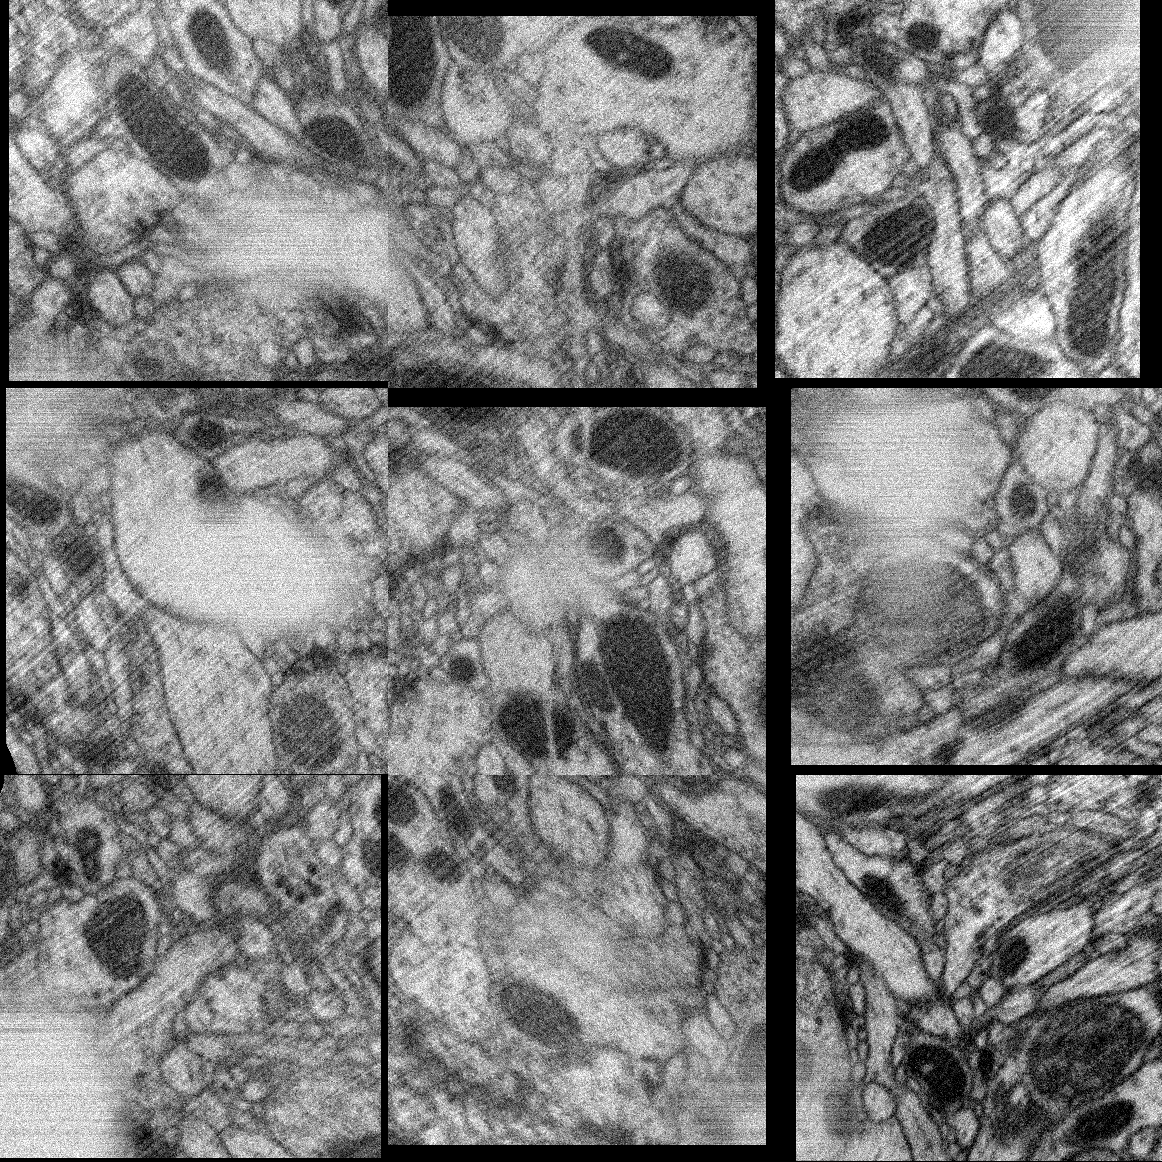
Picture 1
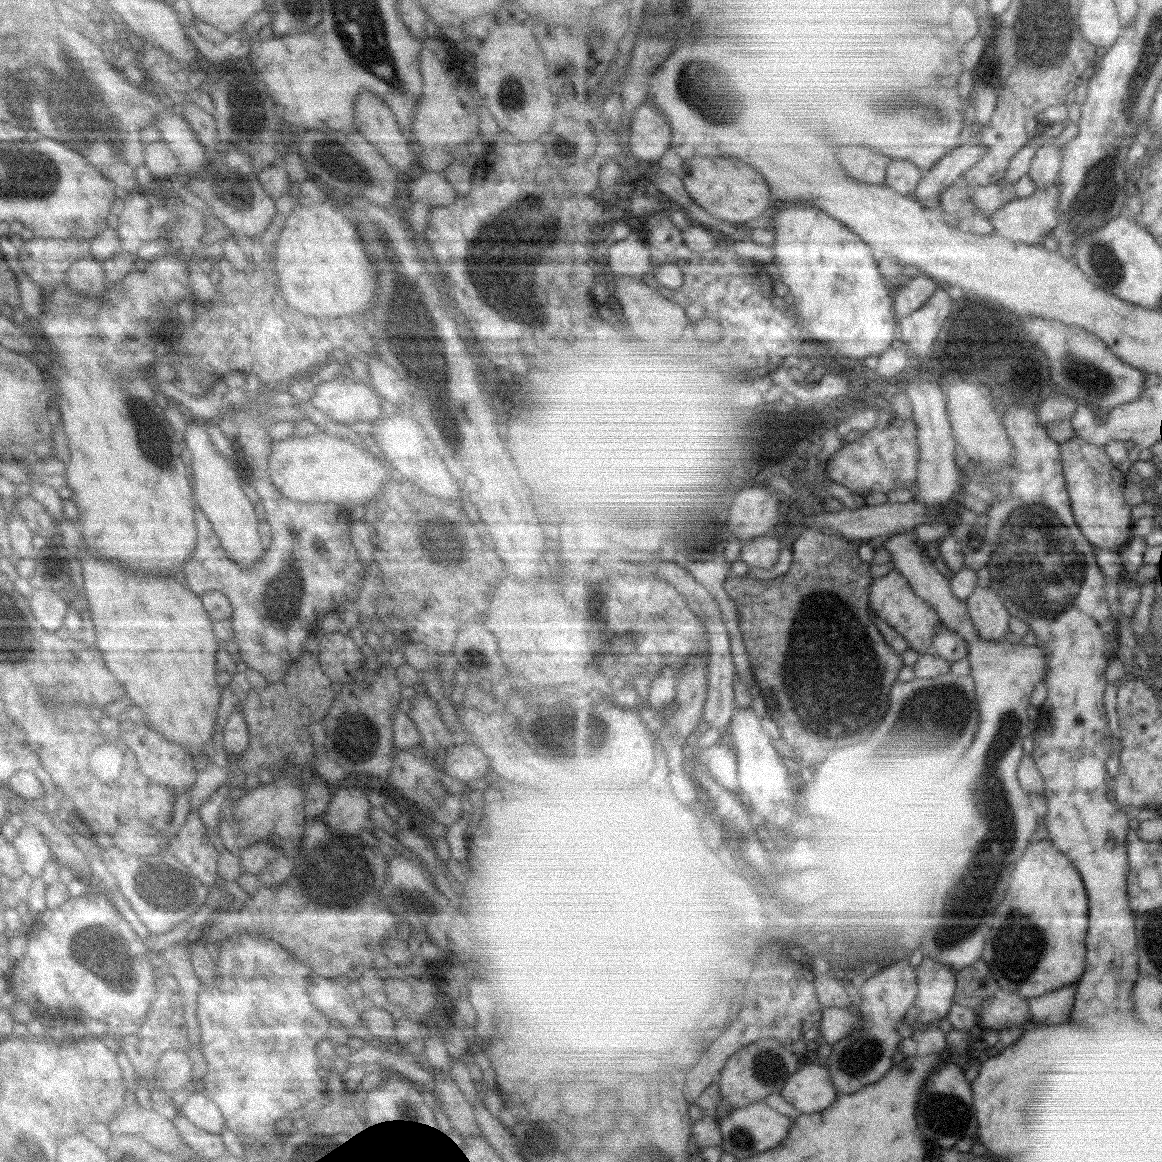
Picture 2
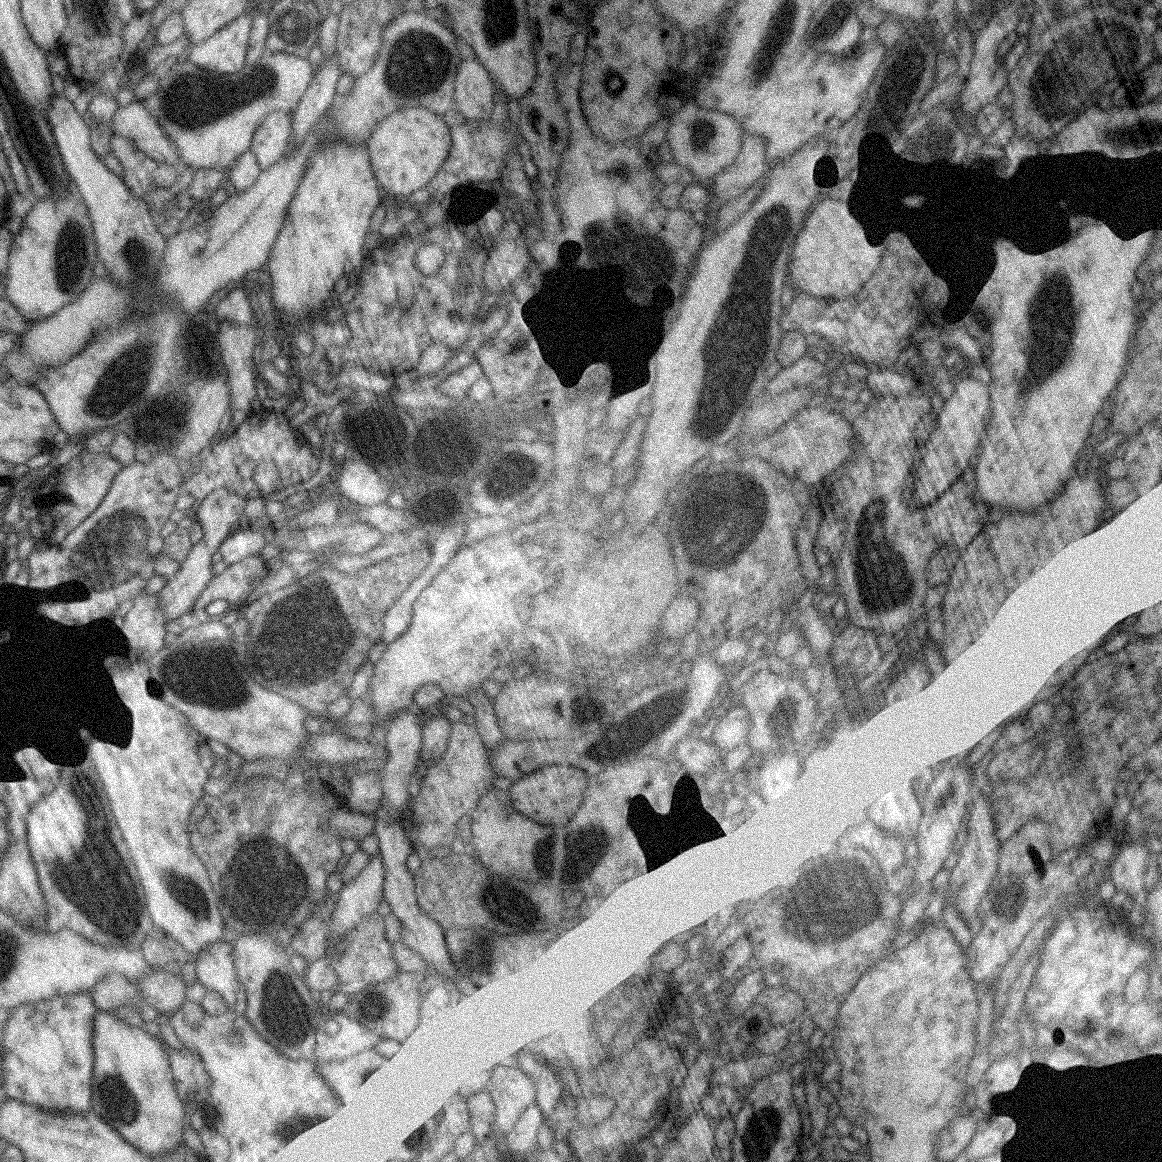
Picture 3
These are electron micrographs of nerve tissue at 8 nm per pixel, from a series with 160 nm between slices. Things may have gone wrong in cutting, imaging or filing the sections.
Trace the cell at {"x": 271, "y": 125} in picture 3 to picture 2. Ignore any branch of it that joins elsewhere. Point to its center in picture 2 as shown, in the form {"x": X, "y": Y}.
{"x": 867, "y": 166}

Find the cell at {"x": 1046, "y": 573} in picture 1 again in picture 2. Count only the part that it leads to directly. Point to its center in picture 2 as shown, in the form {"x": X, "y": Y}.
{"x": 987, "y": 610}

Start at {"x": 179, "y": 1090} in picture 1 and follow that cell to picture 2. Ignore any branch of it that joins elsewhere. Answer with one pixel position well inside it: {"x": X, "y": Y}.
{"x": 200, "y": 1112}

